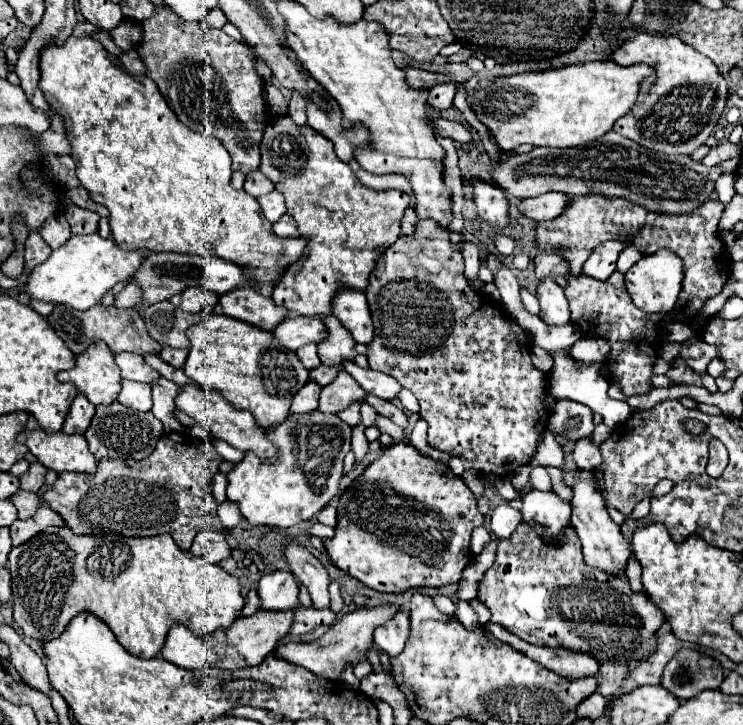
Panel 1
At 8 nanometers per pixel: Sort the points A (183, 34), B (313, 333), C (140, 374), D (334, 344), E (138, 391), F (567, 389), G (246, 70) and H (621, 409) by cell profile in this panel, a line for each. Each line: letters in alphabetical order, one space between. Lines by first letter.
A G
B
C
D
E
F H

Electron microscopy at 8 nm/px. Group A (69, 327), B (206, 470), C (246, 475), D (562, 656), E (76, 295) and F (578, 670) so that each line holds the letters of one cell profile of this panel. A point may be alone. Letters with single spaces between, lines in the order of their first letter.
A
B
C
D F
E

